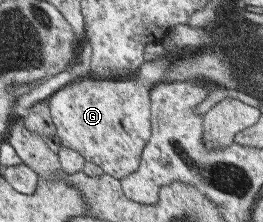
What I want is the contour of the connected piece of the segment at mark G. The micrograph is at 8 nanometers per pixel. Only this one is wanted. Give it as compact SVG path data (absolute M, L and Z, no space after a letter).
M92 76L75 80L51 97L52 116L63 146L79 150L120 180L133 175L144 163L145 148L153 138L152 90L139 97L117 95L117 79Z

